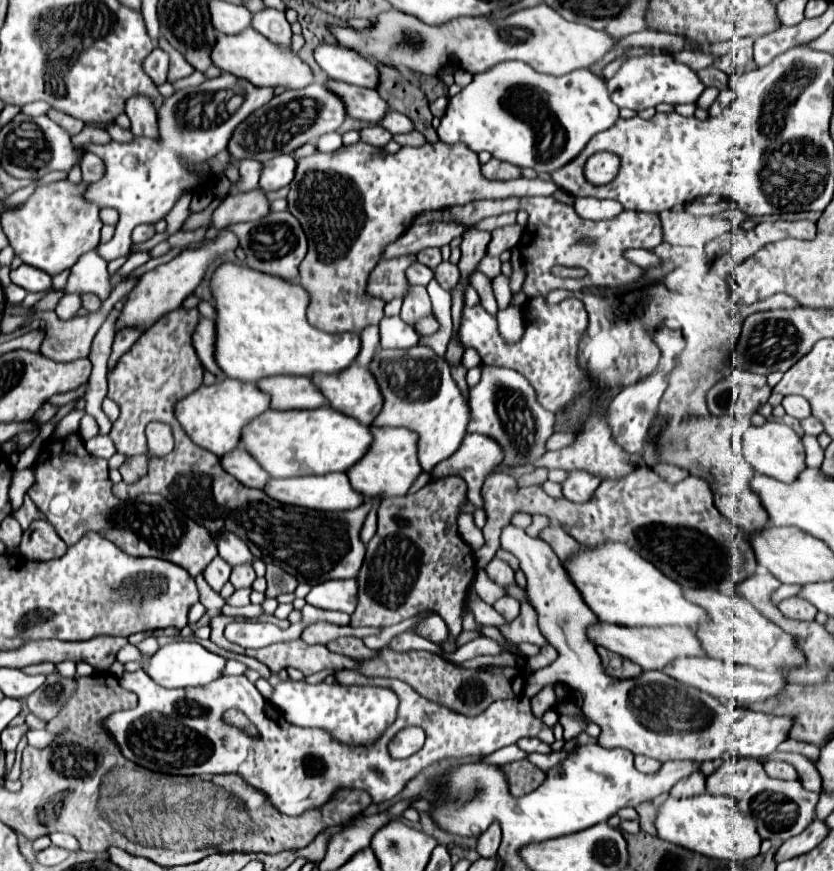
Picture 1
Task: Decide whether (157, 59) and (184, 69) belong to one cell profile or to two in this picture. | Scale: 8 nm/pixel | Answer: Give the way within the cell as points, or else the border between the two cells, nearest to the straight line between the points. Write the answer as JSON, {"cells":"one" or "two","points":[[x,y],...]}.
{"cells":"two","points":[[157,46],[166,51],[167,55],[169,56],[168,81]]}

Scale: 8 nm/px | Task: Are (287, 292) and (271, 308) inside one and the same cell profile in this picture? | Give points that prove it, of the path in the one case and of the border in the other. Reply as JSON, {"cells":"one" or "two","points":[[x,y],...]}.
{"cells":"one","points":[[275,296]]}

